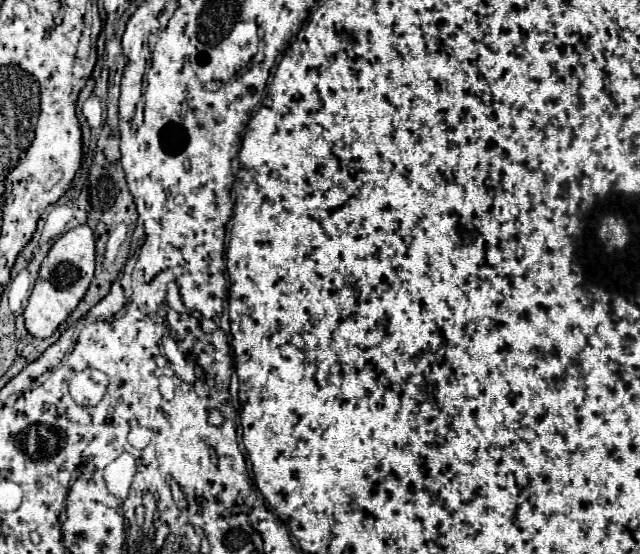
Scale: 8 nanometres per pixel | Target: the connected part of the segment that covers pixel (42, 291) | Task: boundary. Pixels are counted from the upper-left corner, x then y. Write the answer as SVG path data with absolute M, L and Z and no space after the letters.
M78 226L62 234L48 256L40 266L38 280L34 284L32 296L24 310L26 328L34 338L48 338L56 332L56 328L72 314L78 302L84 298L92 276L94 276L94 234L88 226Z

